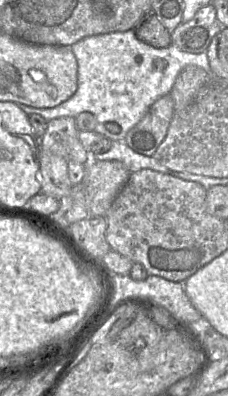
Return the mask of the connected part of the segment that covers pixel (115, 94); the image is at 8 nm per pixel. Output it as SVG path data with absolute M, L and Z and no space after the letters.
M134 29L85 37L73 44L71 50L78 64L77 90L74 95L53 108L35 108L24 104L18 106L28 116L38 114L46 121L61 117L75 118L82 112L90 112L96 120L94 131L112 141L125 141L129 130L143 118L151 105L160 97L170 94L178 75L185 67L194 65L211 72L206 52L189 53L172 44L166 48L154 48L139 40Z

